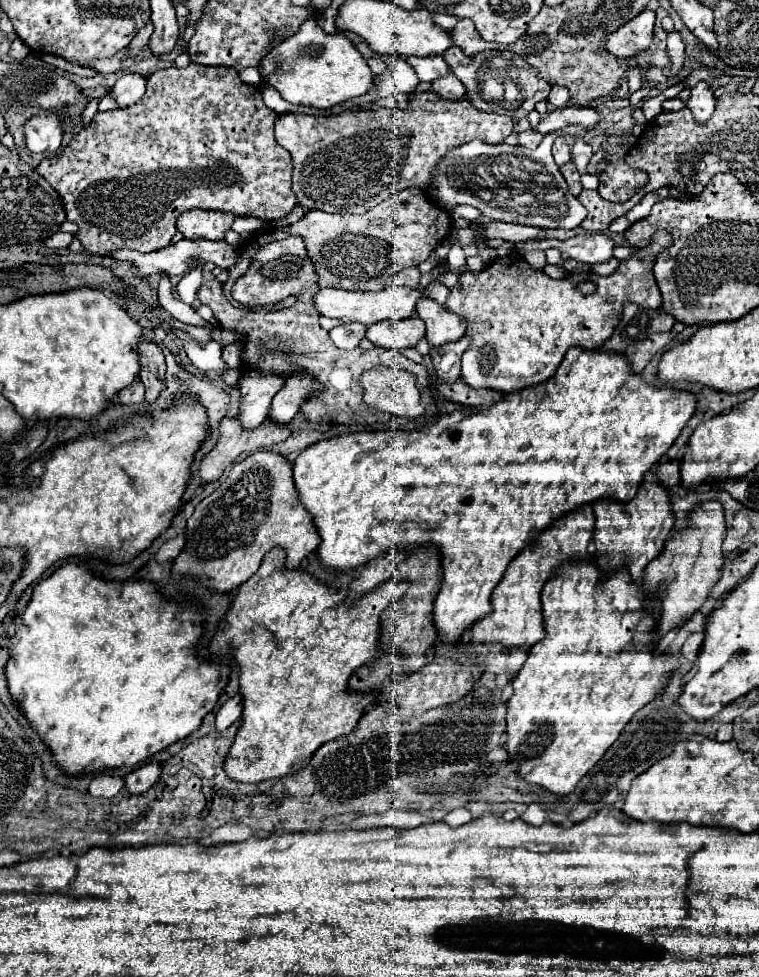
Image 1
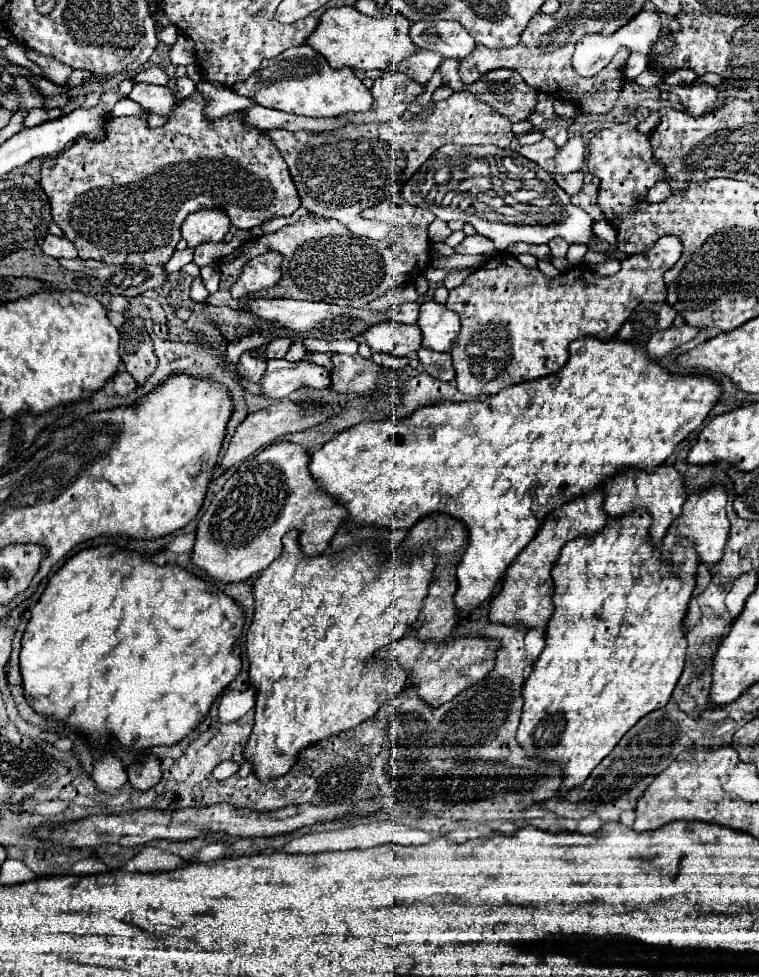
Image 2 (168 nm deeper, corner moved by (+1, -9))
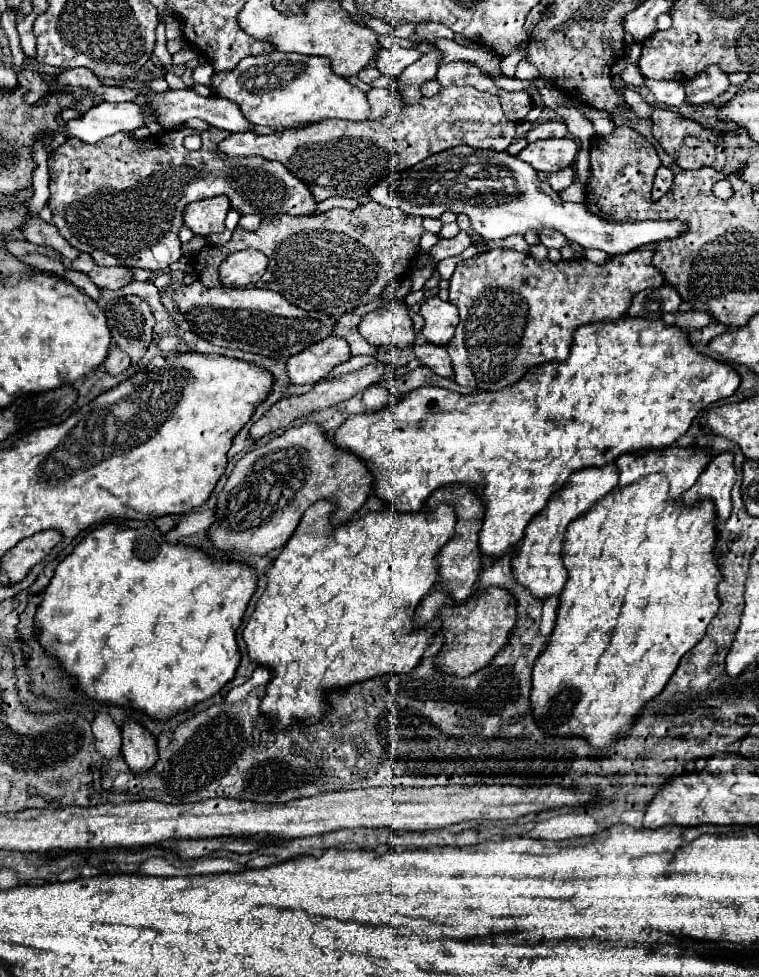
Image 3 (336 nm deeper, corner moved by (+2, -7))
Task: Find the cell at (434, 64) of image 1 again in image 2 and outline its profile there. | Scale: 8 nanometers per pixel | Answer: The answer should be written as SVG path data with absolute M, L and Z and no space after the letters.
M418 50L412 56L408 56L400 62L394 62L390 68L408 74L412 80L420 80L420 84L426 84L442 60L444 60L444 56L438 52Z

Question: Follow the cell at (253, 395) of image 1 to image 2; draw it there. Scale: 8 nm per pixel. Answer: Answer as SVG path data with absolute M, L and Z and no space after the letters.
M270 360L264 378L260 380L266 398L280 400L282 396L290 396L302 386L310 388L326 388L330 384L330 376L326 370L314 362L288 362L288 360Z

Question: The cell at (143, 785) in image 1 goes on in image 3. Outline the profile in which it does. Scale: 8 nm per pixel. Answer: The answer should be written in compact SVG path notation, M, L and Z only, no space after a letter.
M133 720L125 722L121 736L123 736L121 750L123 750L123 758L125 758L127 766L135 774L147 774L157 762L155 738Z

